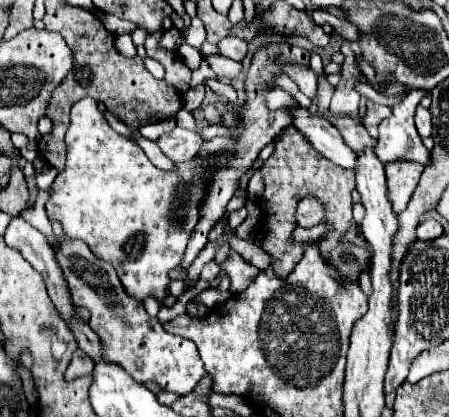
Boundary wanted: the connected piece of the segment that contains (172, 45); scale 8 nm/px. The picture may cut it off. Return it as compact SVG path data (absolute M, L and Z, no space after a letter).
M170 28L168 32L164 32L164 34L162 34L162 42L160 42L160 46L162 46L162 48L168 46L170 52L176 52L176 50L180 48L180 32L178 32L176 28Z

